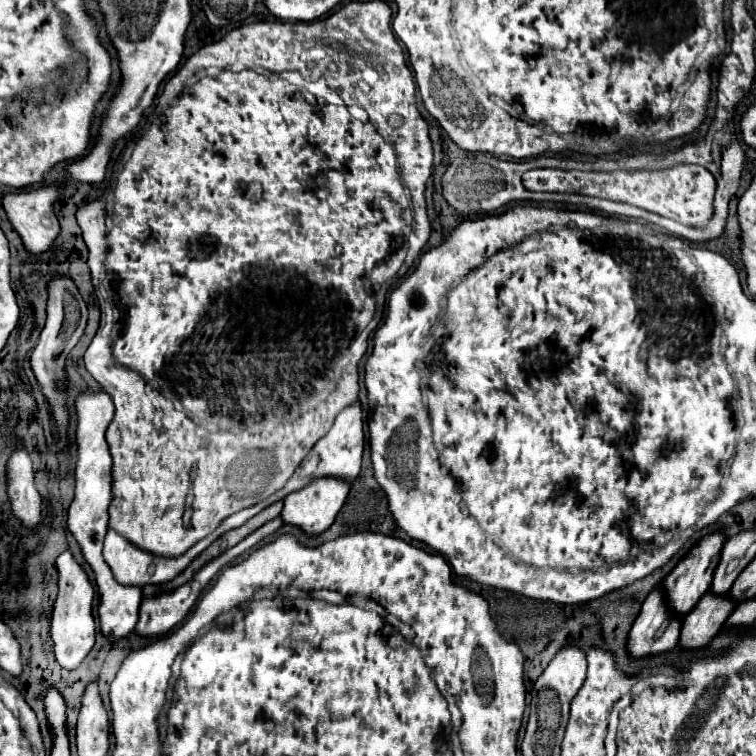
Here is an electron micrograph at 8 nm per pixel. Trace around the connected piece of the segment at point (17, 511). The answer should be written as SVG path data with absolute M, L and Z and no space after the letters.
M17 447L9 457L9 499L13 507L13 515L21 519L21 523L37 531L41 525L41 497L35 489L33 481L33 465L31 457L23 447Z

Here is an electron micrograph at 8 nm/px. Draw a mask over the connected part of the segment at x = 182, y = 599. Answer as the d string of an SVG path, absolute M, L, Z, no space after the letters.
M189 583L171 593L145 599L139 607L139 623L135 627L135 633L139 637L165 635L187 617L195 599L197 593L191 591Z

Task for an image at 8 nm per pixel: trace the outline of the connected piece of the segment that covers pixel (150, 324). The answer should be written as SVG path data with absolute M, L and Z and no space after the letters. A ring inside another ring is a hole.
M351 1L331 14L331 17L322 20L261 20L251 25L243 25L227 33L221 41L203 45L186 63L187 71L196 72L187 79L185 91L169 105L161 121L153 123L151 129L141 137L131 159L125 163L117 179L115 205L111 213L111 233L111 221L107 215L105 201L95 200L95 203L77 211L77 223L81 227L81 235L89 253L87 265L92 274L92 282L100 281L107 257L107 279L121 311L119 331L113 337L112 355L111 339L97 337L93 339L83 357L85 369L101 385L101 389L111 395L115 405L115 417L107 427L107 443L113 459L113 499L109 505L109 525L135 547L169 559L183 555L185 551L189 551L189 547L193 547L193 543L213 533L213 529L217 529L225 521L225 517L245 507L251 507L253 503L265 501L269 495L279 491L295 473L295 469L311 451L311 447L323 435L327 435L337 413L357 401L357 363L367 351L367 341L363 341L361 333L373 319L373 295L379 291L385 279L397 275L408 249L416 251L418 257L431 234L431 222L427 217L425 203L425 183L433 171L429 125L417 109L415 81L405 63L403 49L391 31L391 9L387 3ZM351 66L357 74L356 78L352 78L349 73ZM357 335L361 343L355 341L355 349L351 349L353 339L357 339ZM141 375L151 381L165 397L153 387L149 387L149 383ZM167 397L177 401L181 407L193 407L193 403L201 407L201 403L205 403L205 407L221 407L221 411L211 413L213 419L211 427L207 429L201 423L195 423L185 411L179 411L175 409L175 405L169 405Z

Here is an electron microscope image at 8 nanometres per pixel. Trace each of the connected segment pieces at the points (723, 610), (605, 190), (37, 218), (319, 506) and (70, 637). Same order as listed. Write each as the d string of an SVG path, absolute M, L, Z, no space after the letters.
M705 593L697 607L683 619L679 647L685 651L709 647L709 643L721 631L733 609L735 603L727 599L727 595L717 597L713 593Z
M681 163L671 169L635 169L635 171L561 171L561 169L531 169L523 173L523 185L529 191L557 191L557 193L581 193L603 197L611 201L623 201L657 215L669 217L683 225L703 227L713 215L715 177L701 165Z
M51 185L51 187L41 187L37 191L29 191L29 193L9 193L3 197L3 207L7 211L7 217L11 221L11 225L17 229L17 233L21 235L25 247L29 253L43 253L51 247L53 239L59 235L59 221L53 213L53 201L59 195L59 187Z
M315 479L311 485L307 485L301 491L295 491L289 495L289 499L285 499L285 507L281 511L281 519L287 525L299 527L305 535L309 537L317 537L321 535L327 527L333 525L335 515L339 513L339 509L345 503L345 497L349 493L349 483L345 483L343 479Z
M71 551L57 557L55 567L59 571L57 599L51 613L51 639L55 643L55 659L63 669L77 669L95 645L95 619L93 619L93 597L95 589L87 579L87 573L75 563Z

